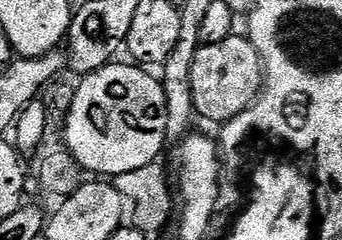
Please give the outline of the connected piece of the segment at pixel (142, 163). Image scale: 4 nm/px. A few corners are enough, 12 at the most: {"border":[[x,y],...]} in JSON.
{"border":[[111,62],[77,85],[65,147],[113,178],[159,159],[157,75]]}

